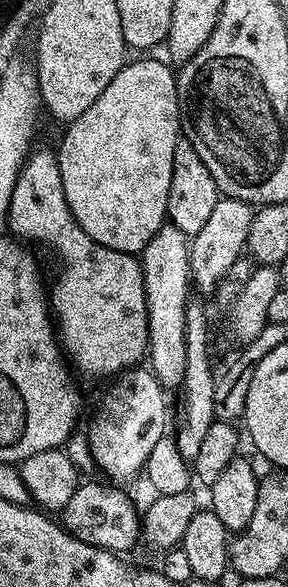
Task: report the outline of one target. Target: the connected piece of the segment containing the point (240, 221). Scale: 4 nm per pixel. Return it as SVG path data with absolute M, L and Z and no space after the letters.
M218 198L210 219L204 223L203 229L199 229L199 233L191 237L189 244L189 274L196 290L198 287L203 294L212 296L227 277L231 265L246 254L254 214L255 208L250 203Z

